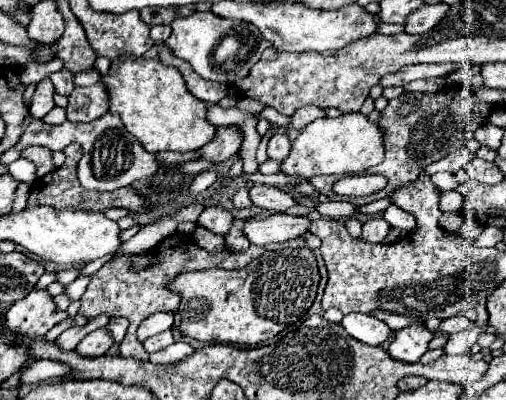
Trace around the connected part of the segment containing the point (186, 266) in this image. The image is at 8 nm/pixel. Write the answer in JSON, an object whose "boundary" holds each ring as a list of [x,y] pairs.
{"boundary":[[[173,234],[173,236],[163,238],[155,246],[155,250],[151,252],[153,264],[149,268],[135,270],[131,266],[131,260],[133,260],[131,254],[117,256],[117,258],[109,260],[107,264],[103,264],[103,268],[97,270],[91,276],[91,282],[89,282],[87,290],[83,292],[83,296],[79,300],[81,302],[79,314],[89,318],[89,320],[97,318],[99,314],[107,314],[111,318],[117,318],[117,316],[127,318],[129,328],[127,328],[127,334],[125,334],[125,338],[119,346],[119,356],[137,358],[137,360],[145,362],[145,360],[149,360],[149,354],[143,350],[141,342],[137,340],[135,330],[147,316],[151,316],[155,312],[175,312],[179,308],[181,296],[167,288],[167,284],[171,280],[175,280],[179,274],[195,272],[195,270],[209,270],[209,268],[245,268],[251,260],[259,258],[263,252],[281,250],[281,248],[301,248],[301,246],[305,246],[305,238],[293,238],[289,242],[275,244],[275,246],[255,246],[255,244],[251,244],[247,250],[241,250],[241,252],[233,252],[229,248],[225,248],[221,252],[209,252],[209,250],[197,246],[191,234]]]}

